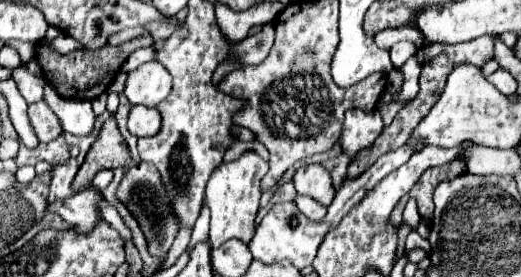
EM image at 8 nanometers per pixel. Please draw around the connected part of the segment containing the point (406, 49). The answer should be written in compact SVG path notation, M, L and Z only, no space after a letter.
M402 41L402 43L396 43L396 45L390 49L390 59L392 59L394 67L400 69L400 67L406 63L406 59L410 59L414 53L416 53L416 47L414 47L412 43Z

